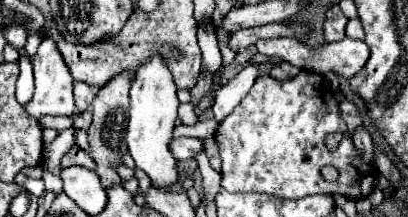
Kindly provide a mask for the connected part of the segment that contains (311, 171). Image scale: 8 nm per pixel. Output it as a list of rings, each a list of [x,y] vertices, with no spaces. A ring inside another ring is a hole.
[[[302,69],[296,77],[288,81],[278,81],[270,75],[258,75],[250,93],[236,105],[236,109],[218,125],[216,129],[216,143],[220,147],[222,157],[222,181],[220,185],[230,193],[266,193],[272,197],[282,199],[300,199],[314,193],[340,193],[348,199],[364,199],[368,197],[376,187],[376,169],[364,167],[360,169],[360,151],[354,147],[346,123],[340,115],[340,107],[334,99],[334,93],[330,89],[330,83],[324,79],[324,75],[312,73],[308,69]],[[340,131],[342,141],[336,151],[328,151],[324,147],[326,133]],[[324,165],[334,165],[340,171],[340,177],[336,183],[328,183],[322,179],[320,169]]]

